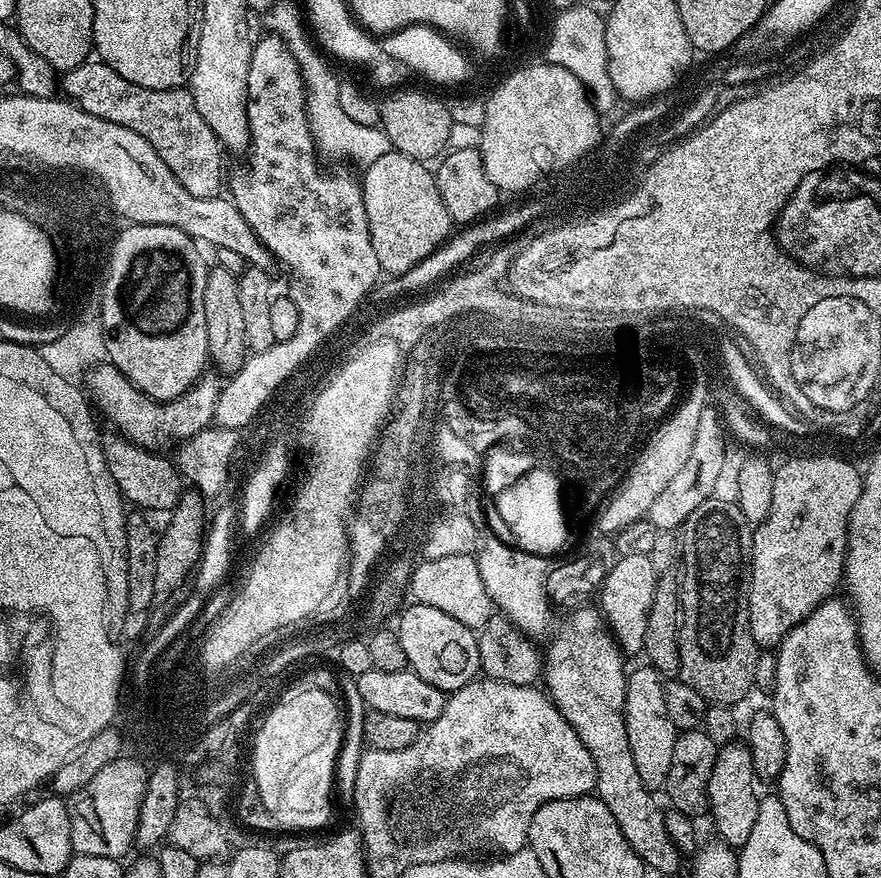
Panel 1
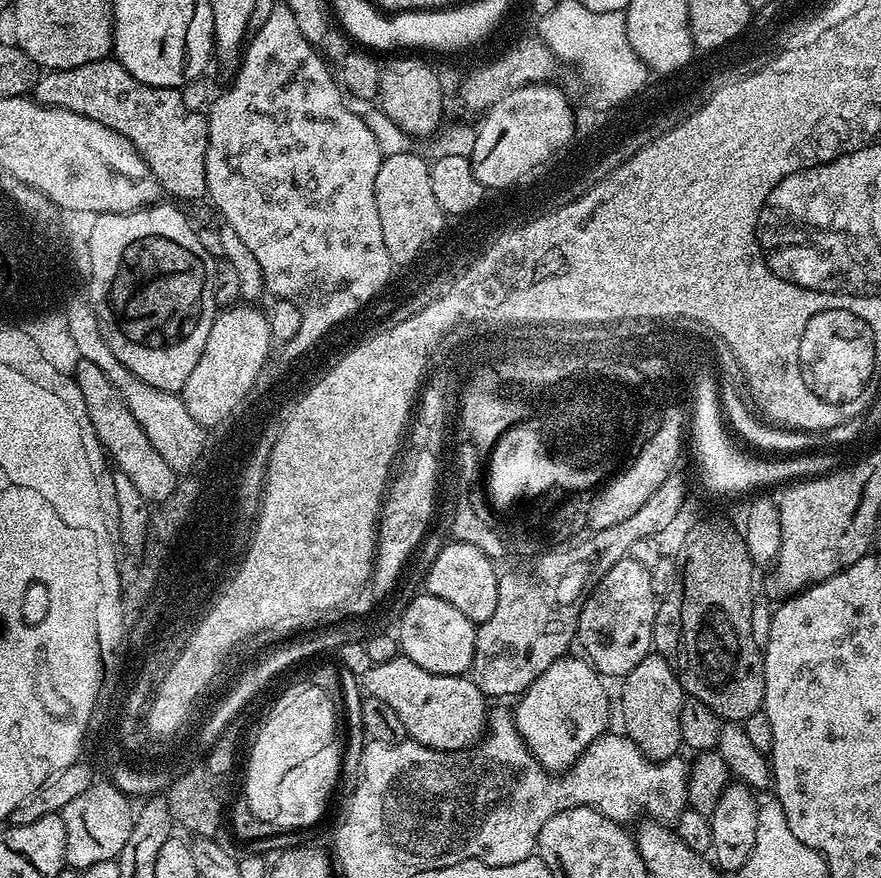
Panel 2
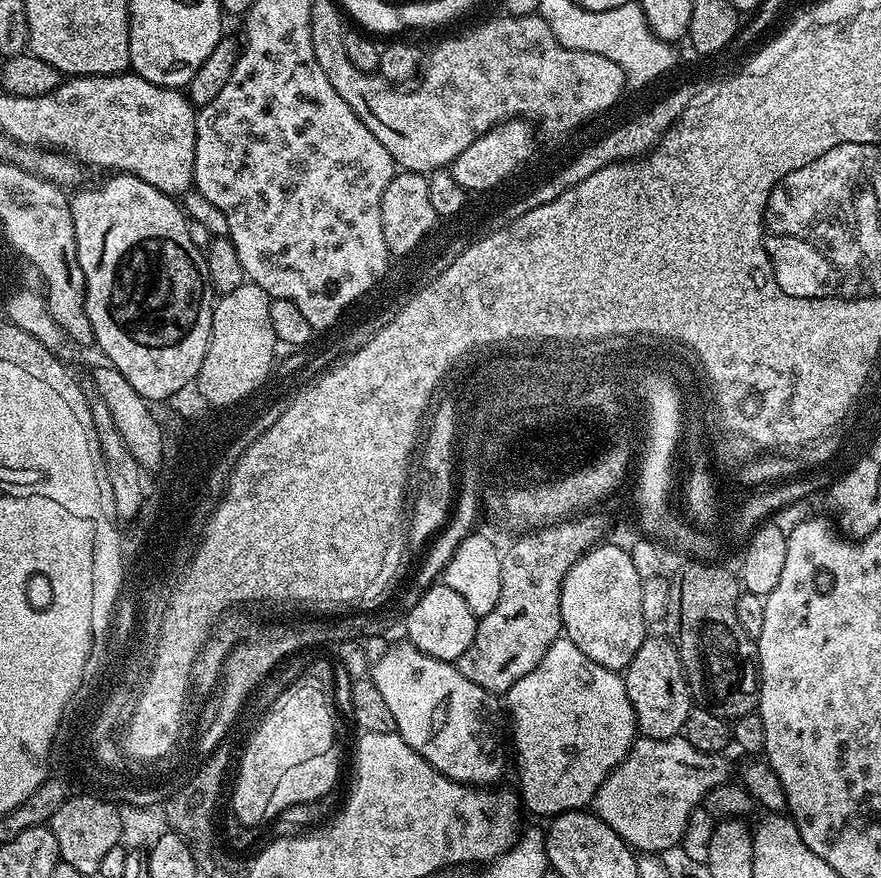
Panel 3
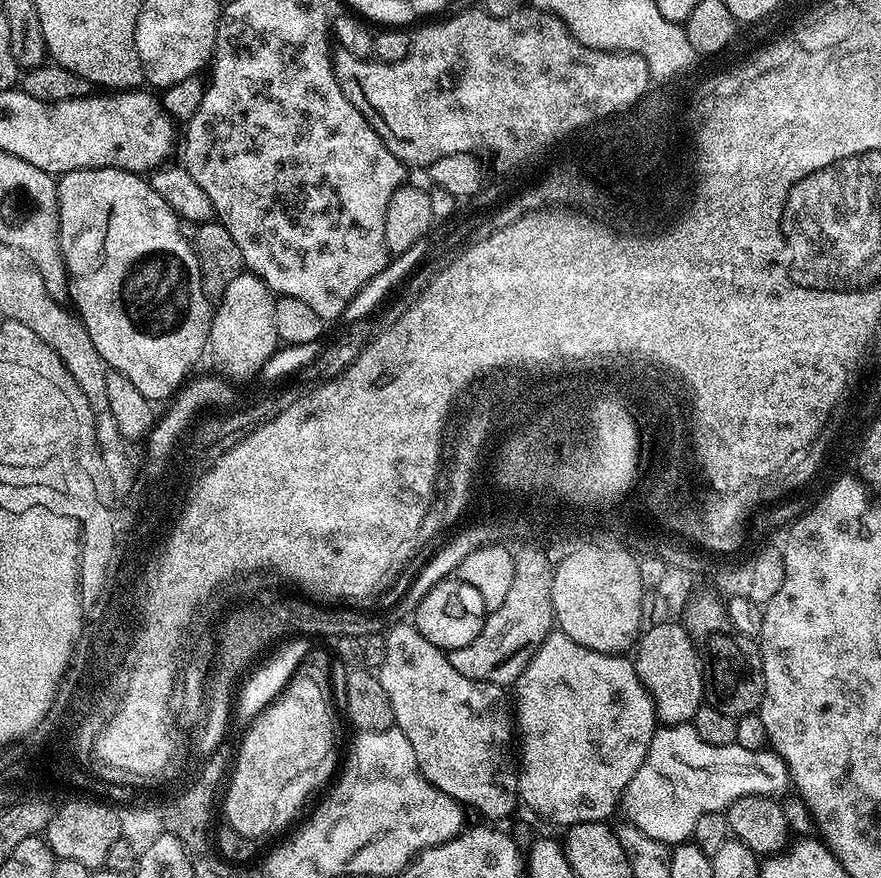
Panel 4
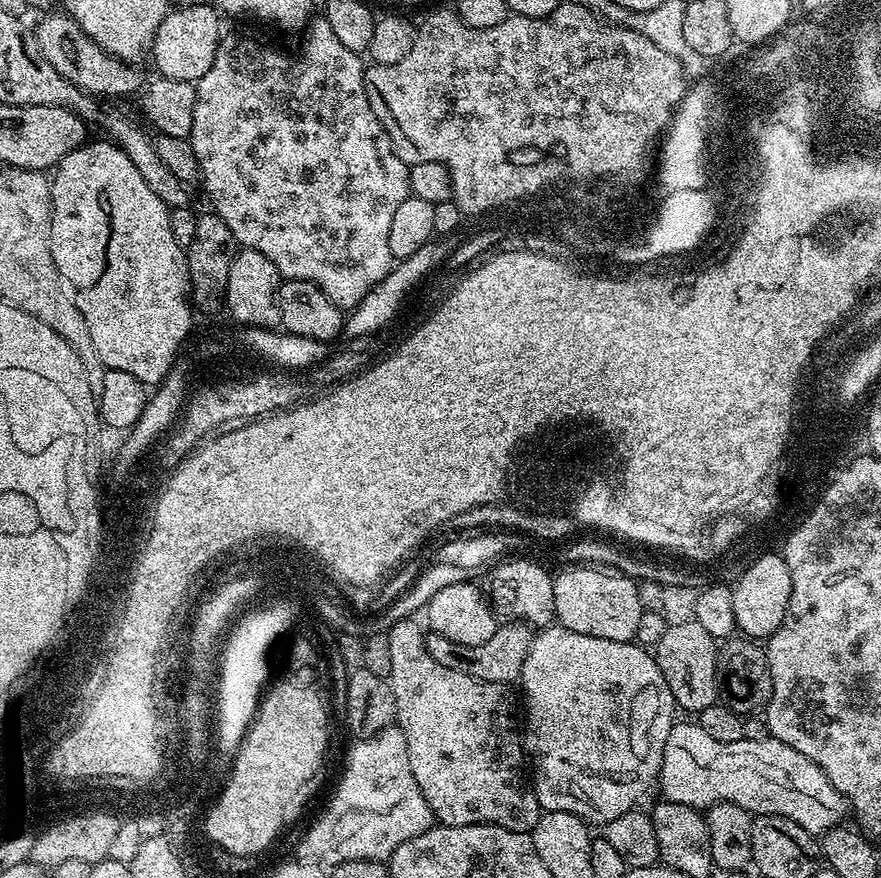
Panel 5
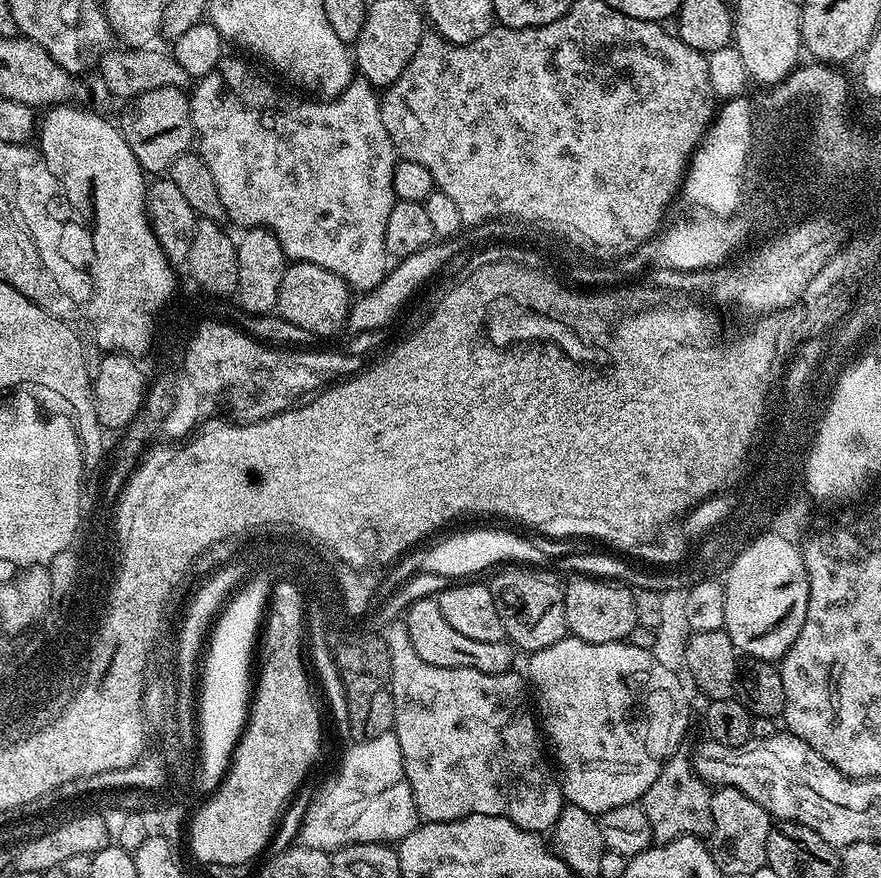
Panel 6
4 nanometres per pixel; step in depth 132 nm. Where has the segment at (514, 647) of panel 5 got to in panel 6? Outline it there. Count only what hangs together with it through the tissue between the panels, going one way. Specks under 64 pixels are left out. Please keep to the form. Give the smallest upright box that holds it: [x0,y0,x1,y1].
[403,599,514,674]

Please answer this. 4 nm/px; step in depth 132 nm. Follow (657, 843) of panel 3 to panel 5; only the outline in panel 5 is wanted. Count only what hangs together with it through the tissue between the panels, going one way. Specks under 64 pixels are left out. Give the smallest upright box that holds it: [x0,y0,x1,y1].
[658,722,850,834]

